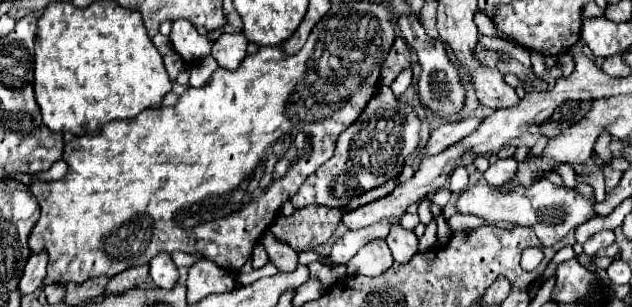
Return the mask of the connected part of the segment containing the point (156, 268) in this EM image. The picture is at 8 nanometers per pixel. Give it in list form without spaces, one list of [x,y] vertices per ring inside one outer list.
[[[161,253],[157,255],[151,263],[149,263],[149,273],[151,273],[151,279],[157,287],[161,289],[171,289],[177,285],[179,281],[179,271],[175,267],[175,263],[171,261],[171,255],[169,253]]]

